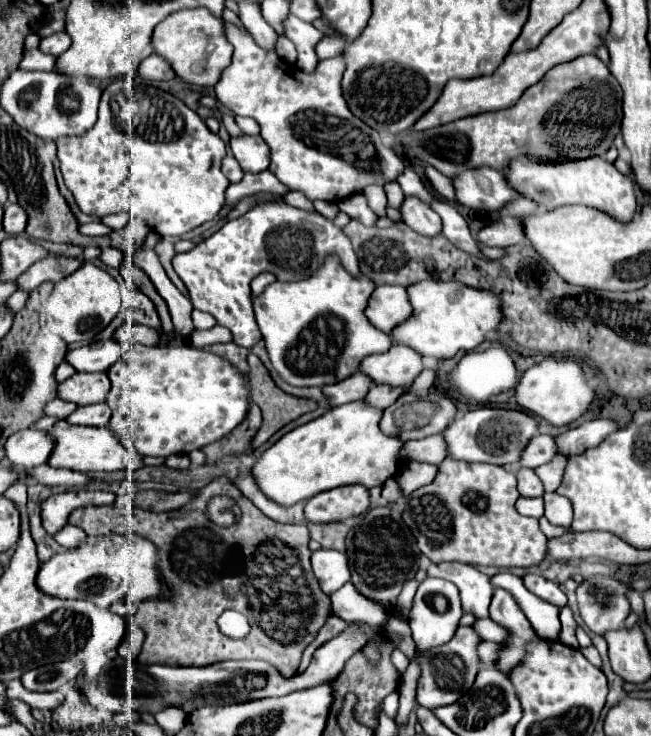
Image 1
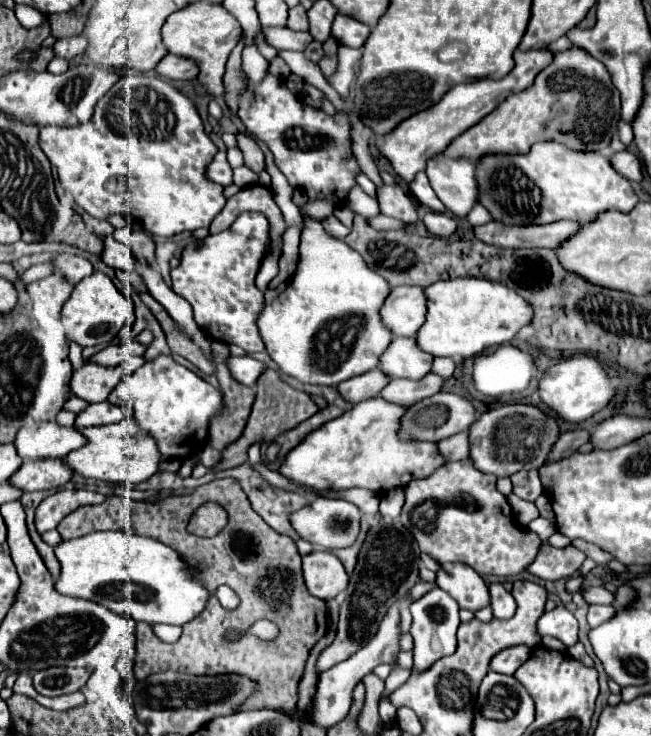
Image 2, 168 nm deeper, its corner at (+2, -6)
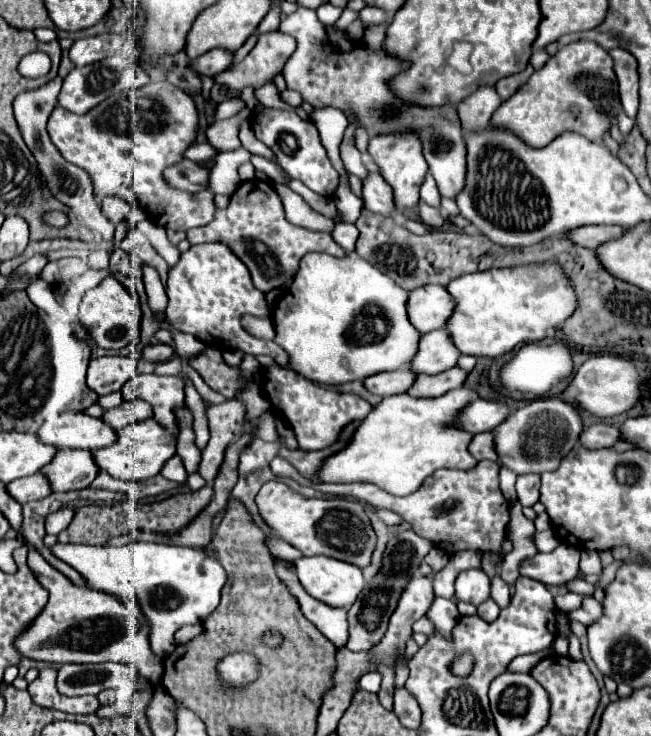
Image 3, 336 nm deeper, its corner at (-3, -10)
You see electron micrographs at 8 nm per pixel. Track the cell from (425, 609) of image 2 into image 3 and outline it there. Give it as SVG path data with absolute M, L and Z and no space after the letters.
M436 598L430 606L430 612L426 614L434 624L436 624L436 632L440 632L442 636L450 638L450 632L454 628L454 624L458 622L458 608L454 600L446 600L446 598Z

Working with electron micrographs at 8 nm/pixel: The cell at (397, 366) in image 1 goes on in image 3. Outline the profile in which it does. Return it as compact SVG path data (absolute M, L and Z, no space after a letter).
M434 330L422 336L418 356L412 360L412 370L418 374L438 374L454 368L460 358L460 350L454 346L448 330Z

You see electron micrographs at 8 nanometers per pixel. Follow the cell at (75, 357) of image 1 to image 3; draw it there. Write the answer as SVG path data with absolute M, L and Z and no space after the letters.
M152 342L144 348L142 352L142 360L150 360L150 362L164 362L174 354L174 346L170 344L160 344L160 342Z

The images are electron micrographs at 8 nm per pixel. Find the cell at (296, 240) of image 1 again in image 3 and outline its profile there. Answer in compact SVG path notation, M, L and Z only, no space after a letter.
M198 244L184 252L178 264L172 266L168 272L166 294L166 318L176 330L192 334L208 348L216 348L220 352L242 350L252 356L268 354L278 366L288 366L288 354L276 342L258 340L242 328L244 314L269 316L271 311L266 306L264 294L252 286L248 268L234 254L230 254L224 244Z

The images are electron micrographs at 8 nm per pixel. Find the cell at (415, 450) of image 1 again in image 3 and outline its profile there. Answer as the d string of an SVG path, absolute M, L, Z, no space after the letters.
M482 432L476 434L470 442L470 452L476 460L498 460L496 448L494 448L494 434L492 432Z

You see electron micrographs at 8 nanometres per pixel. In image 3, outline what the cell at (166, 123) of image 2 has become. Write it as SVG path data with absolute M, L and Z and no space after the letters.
M150 82L132 92L114 94L82 116L58 106L52 112L50 124L48 124L48 132L54 144L58 146L58 150L62 152L62 156L66 156L66 160L84 168L90 174L94 184L94 196L98 200L102 200L108 194L112 196L118 194L128 204L142 206L150 214L150 220L154 224L170 230L184 230L184 232L196 226L210 224L216 214L214 196L210 192L196 192L196 194L182 192L182 190L170 188L162 178L164 168L182 160L182 152L192 144L196 136L196 128L198 128L198 112L192 98L180 88L172 86L170 82Z

